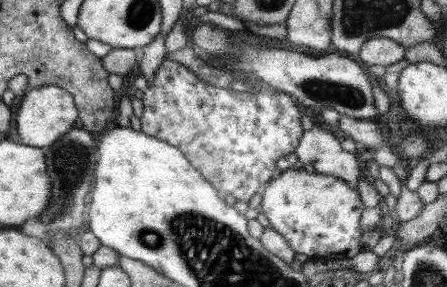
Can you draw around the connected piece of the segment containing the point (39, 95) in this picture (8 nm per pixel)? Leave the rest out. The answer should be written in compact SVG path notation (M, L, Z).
M54 85L27 89L22 103L18 109L18 135L22 144L32 147L48 147L57 139L66 135L70 129L75 128L75 121L79 113L74 104L74 98L68 91Z

